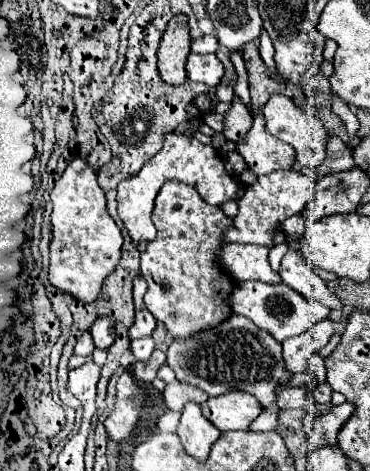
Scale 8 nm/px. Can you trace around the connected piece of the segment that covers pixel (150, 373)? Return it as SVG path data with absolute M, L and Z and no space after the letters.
M154 350L146 362L134 364L134 378L140 382L152 382L156 378L158 368L164 364L164 360L166 360L166 354L162 350Z

